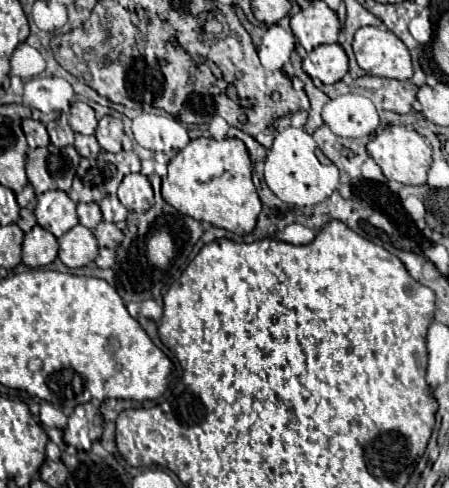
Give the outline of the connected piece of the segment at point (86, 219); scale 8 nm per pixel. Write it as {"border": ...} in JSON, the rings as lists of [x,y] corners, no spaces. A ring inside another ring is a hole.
{"border":[[[85,202],[77,204],[77,216],[79,216],[79,222],[91,230],[103,220],[99,206],[97,204],[85,204]]]}

